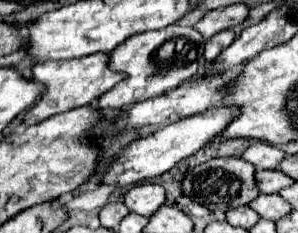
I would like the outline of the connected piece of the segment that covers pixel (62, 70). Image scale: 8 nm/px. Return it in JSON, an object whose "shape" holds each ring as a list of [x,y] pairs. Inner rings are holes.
{"shape":[[[98,52],[94,56],[84,56],[82,60],[58,60],[58,62],[44,62],[42,72],[40,64],[34,66],[34,80],[42,82],[46,86],[46,94],[26,112],[24,124],[32,126],[38,124],[50,116],[62,114],[66,110],[78,108],[92,104],[96,98],[100,98],[104,92],[108,92],[114,84],[122,80],[122,72],[110,70],[110,54],[108,52]]]}

